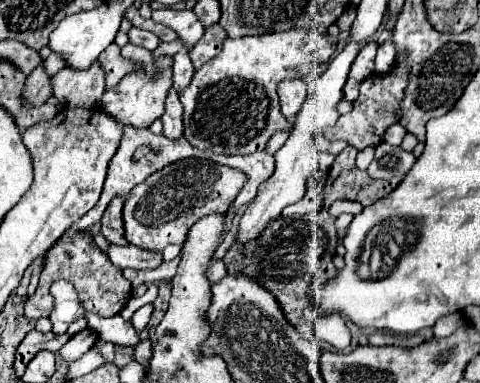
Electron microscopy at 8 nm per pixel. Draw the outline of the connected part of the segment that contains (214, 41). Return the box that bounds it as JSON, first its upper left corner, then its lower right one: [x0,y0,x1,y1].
[190,24,226,70]

